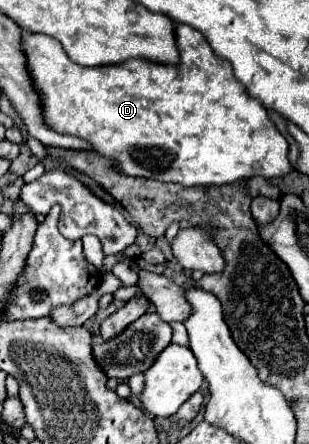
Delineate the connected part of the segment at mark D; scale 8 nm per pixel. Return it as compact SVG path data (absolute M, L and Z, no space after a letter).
M178 24L176 32L178 32L178 50L180 50L180 58L182 58L182 62L178 66L162 66L162 64L152 64L148 60L128 60L122 64L96 66L96 68L86 68L86 66L78 66L78 64L70 62L62 44L50 36L24 34L24 50L26 50L26 58L28 58L28 70L30 70L30 76L34 80L34 86L38 86L38 92L42 94L44 120L48 124L52 124L52 128L60 134L72 134L72 136L88 140L98 154L102 154L110 160L116 160L118 168L128 176L142 176L142 178L152 178L152 180L160 180L160 182L174 182L174 184L182 184L182 186L206 186L206 184L234 184L238 180L246 180L252 176L262 176L266 180L272 180L272 178L288 174L292 170L292 164L288 160L286 138L278 132L276 124L268 118L266 108L256 98L252 98L246 92L246 88L236 80L236 76L232 72L232 64L228 64L226 60L220 60L212 52L206 38L198 30L194 30L192 26Z

